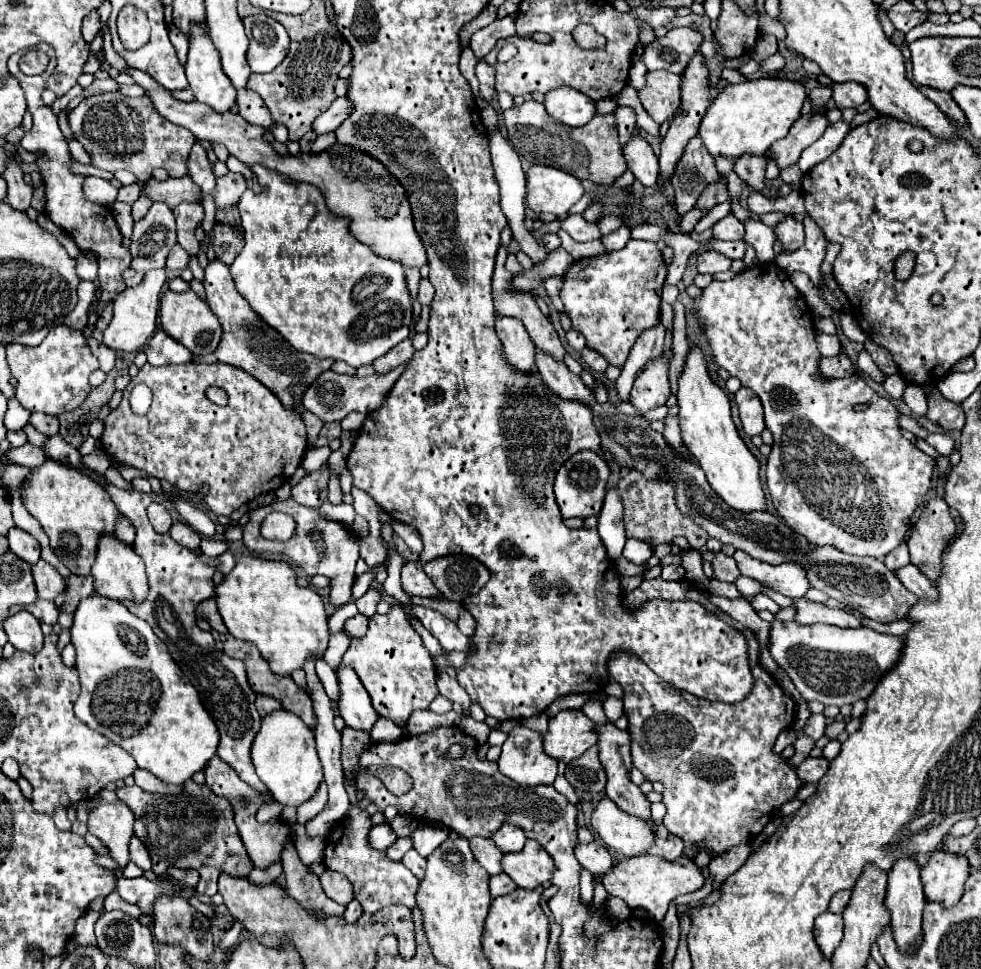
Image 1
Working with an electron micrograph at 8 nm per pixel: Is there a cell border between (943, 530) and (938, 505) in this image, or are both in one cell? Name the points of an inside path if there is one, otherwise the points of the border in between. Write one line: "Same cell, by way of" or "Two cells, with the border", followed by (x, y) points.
Same cell, by way of (943, 517)

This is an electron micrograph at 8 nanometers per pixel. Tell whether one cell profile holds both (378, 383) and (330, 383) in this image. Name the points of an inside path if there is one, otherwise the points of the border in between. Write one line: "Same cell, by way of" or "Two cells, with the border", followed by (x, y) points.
Same cell, by way of (354, 384)

